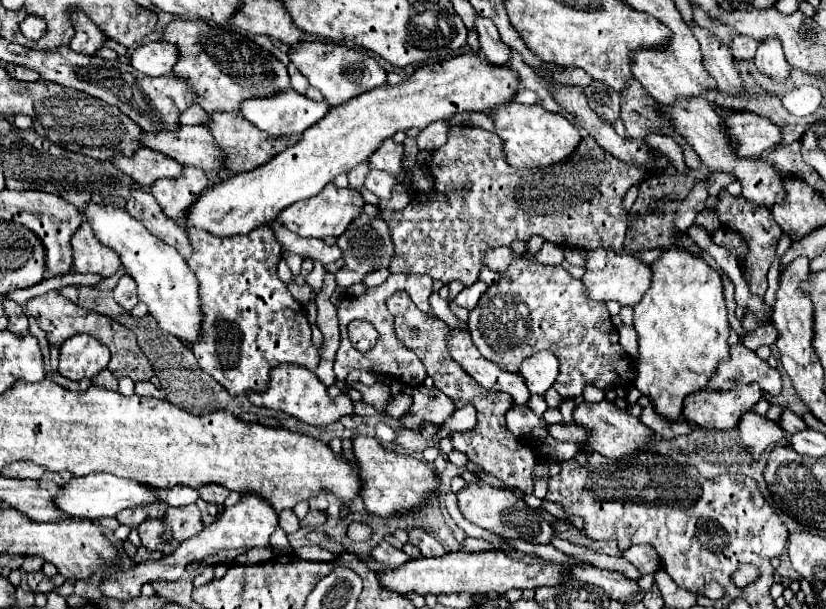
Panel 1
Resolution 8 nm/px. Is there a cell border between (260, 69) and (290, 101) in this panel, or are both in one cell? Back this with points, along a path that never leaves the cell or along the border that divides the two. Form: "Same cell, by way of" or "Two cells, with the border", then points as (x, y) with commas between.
Two cells, with the border (241, 116), (240, 107), (248, 99), (267, 98), (267, 96), (274, 96), (280, 94), (282, 91), (289, 91), (293, 88)

